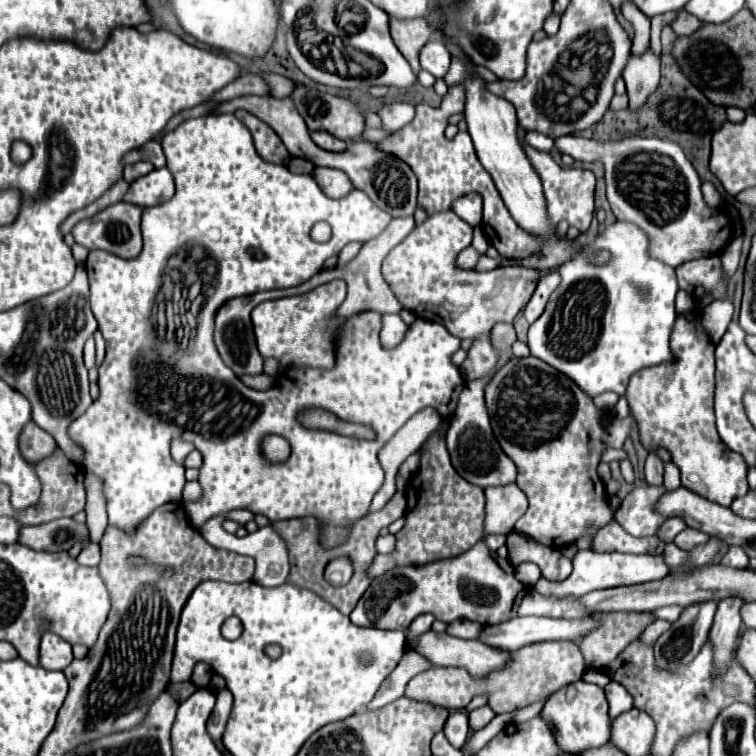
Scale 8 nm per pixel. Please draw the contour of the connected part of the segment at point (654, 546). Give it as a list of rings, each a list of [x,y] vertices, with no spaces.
[[[614,519],[598,531],[594,539],[594,551],[622,551],[622,553],[652,553],[660,555],[664,543],[658,537],[636,539],[628,535]]]

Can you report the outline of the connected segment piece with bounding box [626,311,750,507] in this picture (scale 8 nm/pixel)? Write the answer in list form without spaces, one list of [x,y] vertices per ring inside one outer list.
[[[688,311],[688,313],[682,313],[678,315],[676,319],[676,327],[672,331],[672,339],[670,339],[670,347],[672,347],[672,355],[674,355],[674,361],[672,363],[660,363],[656,367],[648,367],[648,369],[642,369],[642,371],[636,371],[628,383],[628,403],[630,403],[630,409],[632,413],[636,415],[636,421],[638,421],[638,433],[640,433],[640,441],[646,449],[650,447],[666,447],[670,453],[672,453],[672,461],[678,465],[680,473],[682,473],[682,485],[688,487],[690,491],[698,493],[700,497],[708,499],[708,501],[714,501],[718,505],[724,505],[728,507],[736,497],[740,495],[746,495],[748,493],[748,481],[746,481],[746,471],[748,471],[748,465],[744,463],[744,457],[740,453],[734,453],[732,449],[724,447],[724,443],[720,443],[720,437],[716,433],[716,425],[714,425],[714,389],[716,389],[716,383],[714,383],[714,345],[710,343],[710,339],[706,337],[704,329],[702,329],[702,323],[700,323],[700,311]]]

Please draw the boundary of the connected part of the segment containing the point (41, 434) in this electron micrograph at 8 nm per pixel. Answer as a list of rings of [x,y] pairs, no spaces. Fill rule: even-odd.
[[[30,421],[22,429],[22,435],[20,435],[20,451],[26,457],[26,461],[30,461],[30,463],[36,465],[42,459],[50,457],[56,451],[56,447],[58,447],[56,441],[44,429],[40,429],[36,423]]]

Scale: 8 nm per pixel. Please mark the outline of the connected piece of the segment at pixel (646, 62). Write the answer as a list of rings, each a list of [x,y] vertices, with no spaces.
[[[648,47],[644,53],[632,53],[622,77],[626,81],[626,91],[630,97],[630,109],[638,109],[648,95],[658,87],[660,81],[660,55]]]

